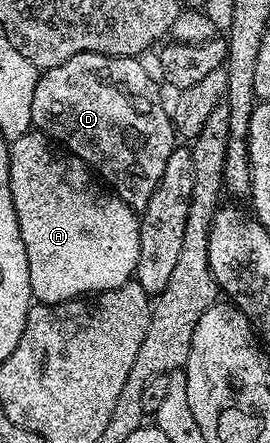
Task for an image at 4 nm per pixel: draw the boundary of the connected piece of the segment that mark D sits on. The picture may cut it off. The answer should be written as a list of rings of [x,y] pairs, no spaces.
[[[77,54],[40,75],[31,107],[31,123],[38,131],[84,160],[110,191],[136,210],[153,198],[165,162],[177,147],[172,113],[159,97],[156,77],[147,73],[143,62],[133,56]]]

